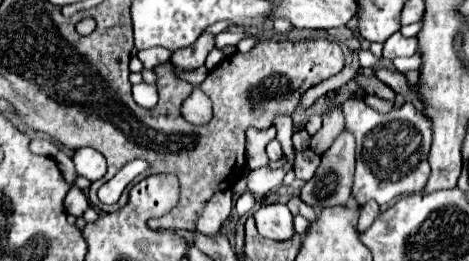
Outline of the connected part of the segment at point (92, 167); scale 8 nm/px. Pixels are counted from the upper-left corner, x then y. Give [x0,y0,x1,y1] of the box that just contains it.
[74,148,106,180]

